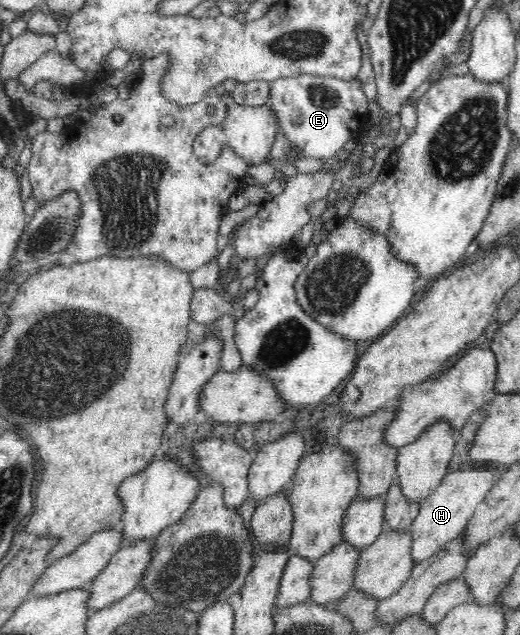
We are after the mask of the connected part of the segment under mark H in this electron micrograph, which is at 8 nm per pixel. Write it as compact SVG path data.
M467 460L459 470L447 472L443 476L441 484L423 499L419 514L411 523L409 531L413 537L413 546L410 549L410 556L415 564L440 552L448 542L465 530L479 503L493 488L499 474L501 470L495 464L489 464L487 468L472 468Z

